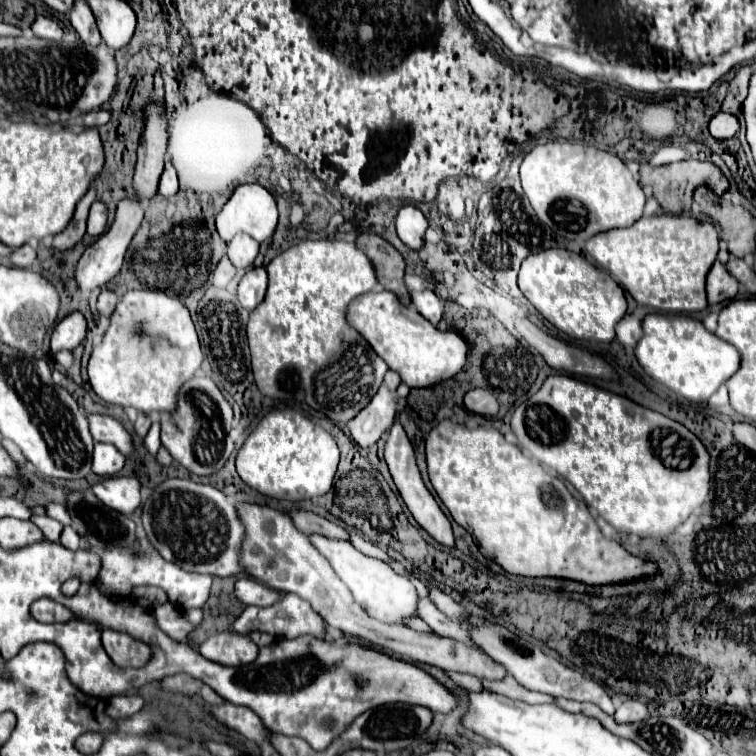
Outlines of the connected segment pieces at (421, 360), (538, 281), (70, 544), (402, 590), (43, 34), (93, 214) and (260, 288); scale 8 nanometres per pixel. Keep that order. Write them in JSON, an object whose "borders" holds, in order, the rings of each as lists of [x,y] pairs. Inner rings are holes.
{"borders":[[[[385,289],[369,291],[369,293],[353,299],[349,303],[347,321],[357,331],[361,331],[361,335],[371,343],[375,353],[389,365],[389,369],[397,371],[401,375],[403,383],[407,383],[409,387],[431,387],[431,385],[437,385],[437,383],[441,383],[445,379],[451,379],[463,369],[463,365],[467,361],[467,343],[459,333],[439,331],[419,311],[405,307],[391,291],[385,291]]],[[[547,249],[529,255],[521,263],[519,289],[551,325],[573,339],[613,341],[615,325],[627,309],[623,289],[607,271],[593,267],[581,255],[565,249]]],[[[65,527],[63,533],[61,533],[61,545],[71,549],[71,551],[77,551],[79,549],[79,535],[77,535],[77,531],[73,531],[71,527]]],[[[311,533],[307,537],[317,547],[317,551],[321,551],[321,555],[325,555],[325,559],[331,563],[337,577],[351,591],[355,603],[359,603],[371,617],[383,623],[389,623],[389,625],[401,625],[403,617],[415,615],[415,603],[417,603],[415,585],[409,579],[395,573],[387,563],[383,563],[381,559],[363,555],[349,541],[331,539],[331,537],[317,535],[317,533]]],[[[37,17],[37,21],[33,23],[31,29],[41,39],[61,39],[63,37],[63,29],[57,25],[57,21],[53,21],[49,17]]],[[[95,201],[89,211],[89,221],[87,221],[87,233],[89,235],[103,235],[107,229],[107,219],[109,219],[109,209],[103,201]]],[[[255,267],[255,269],[247,271],[245,277],[241,279],[237,297],[239,297],[239,303],[247,311],[253,311],[263,301],[265,291],[267,291],[267,271],[265,271],[265,267]]]]}

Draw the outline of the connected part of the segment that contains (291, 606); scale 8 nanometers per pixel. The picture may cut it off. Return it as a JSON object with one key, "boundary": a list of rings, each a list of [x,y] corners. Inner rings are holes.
{"boundary":[[[283,593],[281,599],[275,605],[269,607],[253,607],[249,605],[233,623],[233,631],[241,633],[241,635],[249,635],[251,631],[263,631],[269,633],[273,637],[285,637],[285,639],[293,639],[299,635],[315,635],[319,639],[323,637],[323,621],[321,617],[311,609],[309,601],[293,595],[293,593]]]}

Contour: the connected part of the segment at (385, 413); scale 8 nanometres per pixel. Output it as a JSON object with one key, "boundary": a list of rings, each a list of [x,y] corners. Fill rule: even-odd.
{"boundary":[[[381,385],[377,395],[369,401],[365,409],[353,417],[347,427],[351,431],[353,441],[359,447],[371,447],[379,441],[379,437],[393,425],[397,417],[397,397],[387,389],[387,385]]]}

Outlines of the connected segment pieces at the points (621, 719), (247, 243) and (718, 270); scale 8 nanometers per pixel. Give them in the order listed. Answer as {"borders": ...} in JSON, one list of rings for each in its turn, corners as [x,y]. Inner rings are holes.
{"borders":[[[[627,699],[625,703],[621,703],[621,707],[615,711],[615,721],[617,723],[635,723],[635,721],[641,721],[649,715],[647,711],[647,705],[643,705],[641,701],[635,701],[635,699]]],[[[239,233],[235,239],[227,243],[227,257],[237,269],[253,267],[257,255],[259,255],[259,243],[245,233]]],[[[715,261],[709,275],[707,275],[707,301],[709,301],[709,305],[729,301],[737,295],[737,291],[739,291],[737,279],[733,279],[733,275],[729,275],[725,265]]]]}

